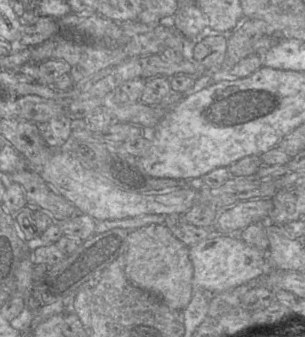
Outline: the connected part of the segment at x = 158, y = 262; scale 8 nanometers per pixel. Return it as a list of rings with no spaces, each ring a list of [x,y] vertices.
[[[151,224],[130,230],[125,252],[125,274],[132,284],[157,295],[168,307],[176,310],[183,310],[189,304],[195,290],[189,247],[177,239],[165,225]]]

